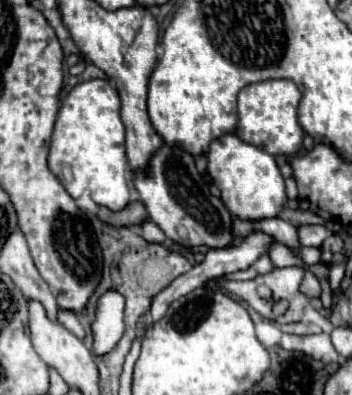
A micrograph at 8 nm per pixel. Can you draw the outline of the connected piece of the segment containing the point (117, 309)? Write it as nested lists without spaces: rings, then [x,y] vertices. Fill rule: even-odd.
[[[107,289],[97,301],[93,329],[93,353],[103,357],[113,351],[125,333],[125,297],[117,289]]]

